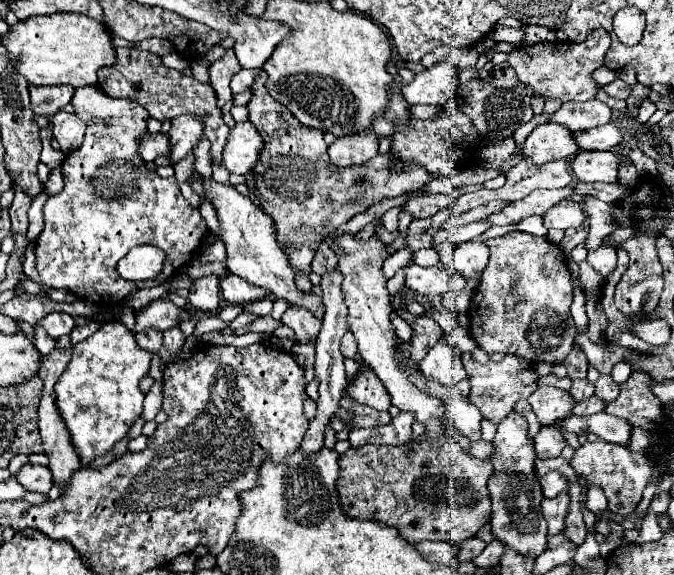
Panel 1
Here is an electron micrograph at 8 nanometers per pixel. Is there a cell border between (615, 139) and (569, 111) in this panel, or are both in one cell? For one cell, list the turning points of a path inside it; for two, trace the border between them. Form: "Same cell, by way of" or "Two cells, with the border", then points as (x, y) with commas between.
Two cells, with the border (573, 133), (578, 133), (579, 131), (584, 130), (591, 130), (592, 128), (597, 128), (598, 126), (609, 124), (613, 120)

